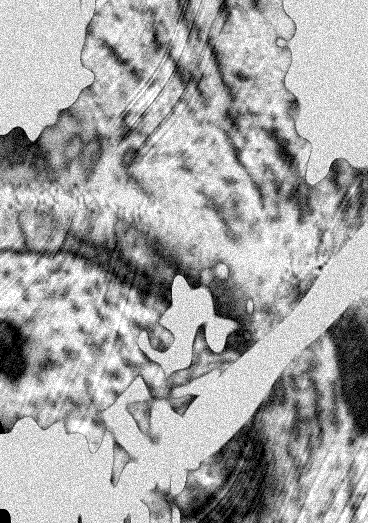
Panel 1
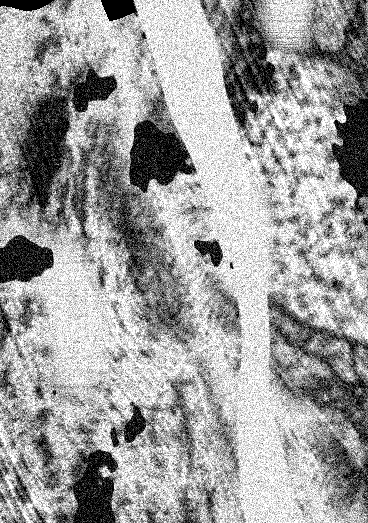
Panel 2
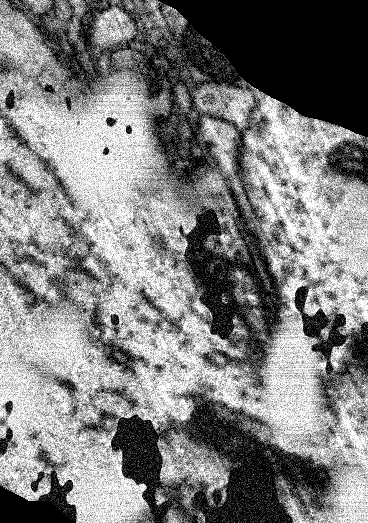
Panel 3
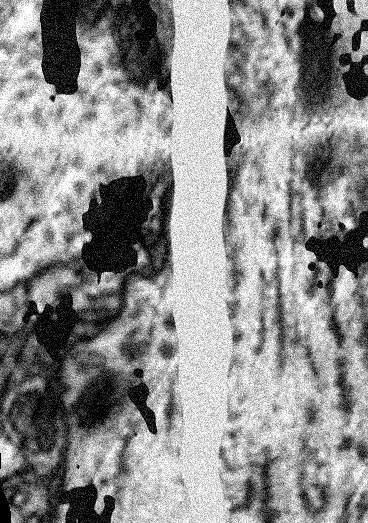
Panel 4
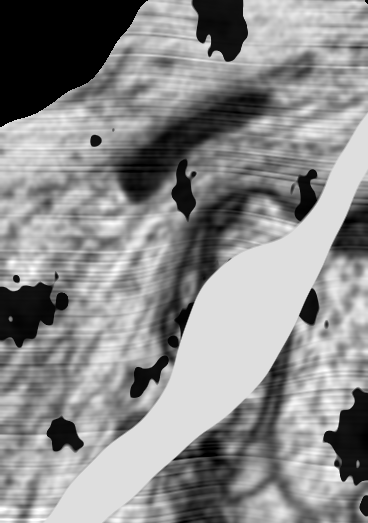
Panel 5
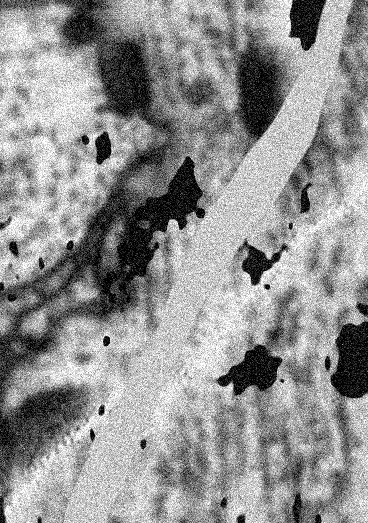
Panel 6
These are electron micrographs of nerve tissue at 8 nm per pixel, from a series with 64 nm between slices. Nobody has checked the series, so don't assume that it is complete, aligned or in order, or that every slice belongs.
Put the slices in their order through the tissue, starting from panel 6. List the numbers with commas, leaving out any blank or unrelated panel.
6, 2, 4, 1, 5, 3

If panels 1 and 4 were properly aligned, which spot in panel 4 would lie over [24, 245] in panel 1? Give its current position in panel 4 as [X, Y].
[22, 295]

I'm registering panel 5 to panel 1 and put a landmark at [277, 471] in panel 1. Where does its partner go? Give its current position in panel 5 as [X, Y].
[366, 192]

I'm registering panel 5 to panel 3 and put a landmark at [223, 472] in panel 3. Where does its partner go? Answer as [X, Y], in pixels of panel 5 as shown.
[145, 125]

